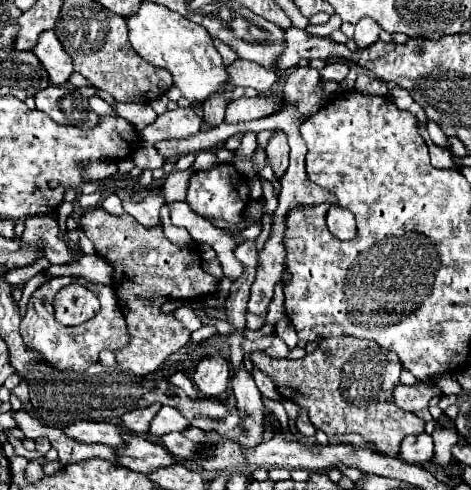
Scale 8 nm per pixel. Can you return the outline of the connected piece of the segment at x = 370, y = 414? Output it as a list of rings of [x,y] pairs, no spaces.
[[[353,336],[323,338],[313,354],[299,360],[275,360],[265,352],[251,352],[249,358],[255,368],[275,382],[281,398],[291,400],[309,412],[311,424],[317,430],[323,430],[333,446],[341,444],[341,438],[347,434],[359,434],[365,436],[377,452],[395,458],[405,436],[419,436],[425,432],[425,420],[413,412],[403,412],[393,398],[393,390],[399,384],[399,374],[403,370],[401,360],[373,340]]]

